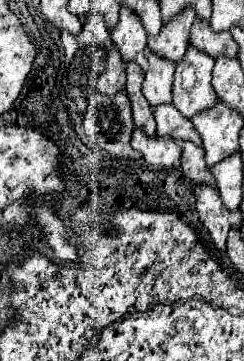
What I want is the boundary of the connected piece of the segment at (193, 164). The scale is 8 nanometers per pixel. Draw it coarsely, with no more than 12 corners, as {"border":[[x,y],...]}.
{"border":[[182,147],[182,173],[198,185],[216,187],[204,149]]}

